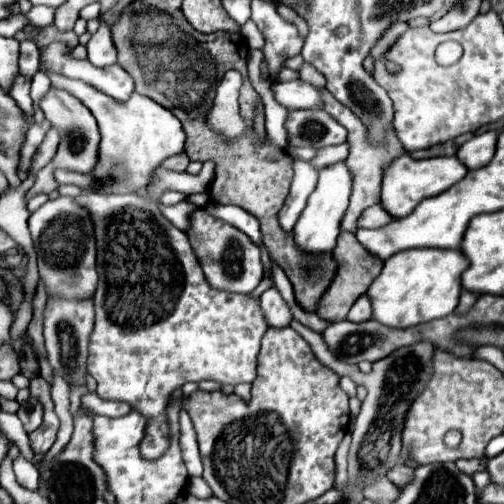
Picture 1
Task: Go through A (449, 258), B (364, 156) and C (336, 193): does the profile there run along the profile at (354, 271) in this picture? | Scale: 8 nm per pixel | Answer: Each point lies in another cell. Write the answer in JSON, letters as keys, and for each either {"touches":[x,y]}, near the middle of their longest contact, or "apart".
{"A":{"touches":[376,277]},"B":{"touches":[347,230]},"C":{"touches":[336,240]}}

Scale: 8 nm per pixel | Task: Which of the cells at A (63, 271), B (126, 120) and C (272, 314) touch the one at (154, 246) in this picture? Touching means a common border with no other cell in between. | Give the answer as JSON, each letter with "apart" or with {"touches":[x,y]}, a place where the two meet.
{"A":{"touches":[95,241]},"B":{"touches":[114,193]},"C":{"touches":[262,312]}}

